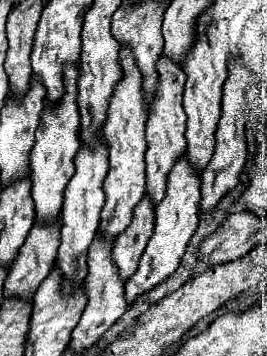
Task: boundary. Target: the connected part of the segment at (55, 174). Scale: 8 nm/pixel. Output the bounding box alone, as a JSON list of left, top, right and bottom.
[31,68,81,224]

